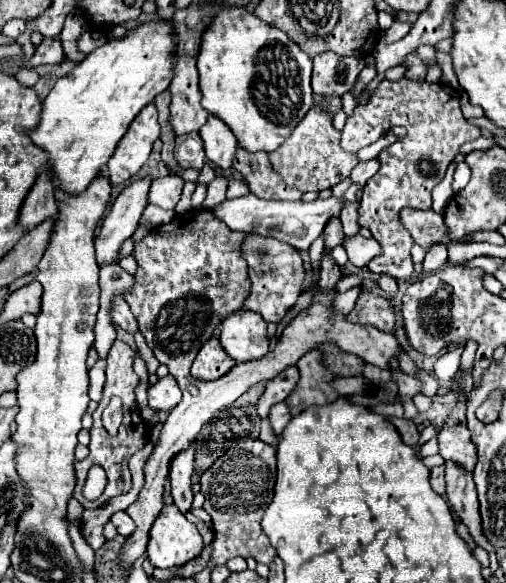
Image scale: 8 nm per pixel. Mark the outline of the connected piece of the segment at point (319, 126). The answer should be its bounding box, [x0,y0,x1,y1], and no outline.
[268,106,358,192]

